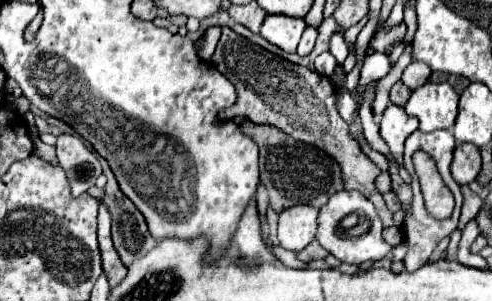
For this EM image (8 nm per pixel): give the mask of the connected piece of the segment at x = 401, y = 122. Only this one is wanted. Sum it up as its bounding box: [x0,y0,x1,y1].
[381,104,419,164]

